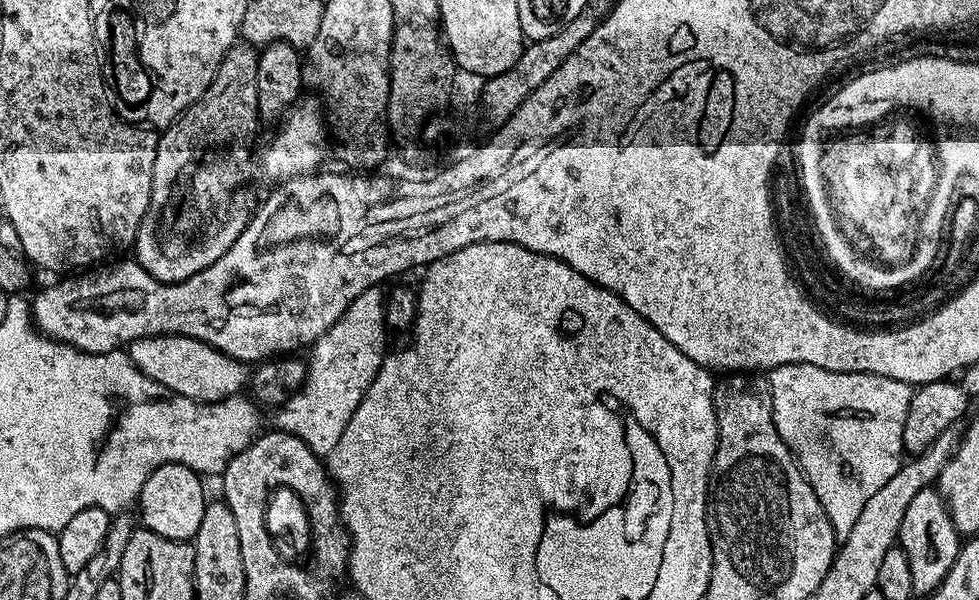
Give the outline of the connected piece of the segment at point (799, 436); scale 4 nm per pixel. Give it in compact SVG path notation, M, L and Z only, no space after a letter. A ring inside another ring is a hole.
M783 364L771 369L767 373L767 378L768 385L770 386L770 394L772 395L774 426L782 438L782 442L786 442L786 446L791 450L793 456L795 456L797 464L804 471L805 478L808 479L810 486L814 490L814 494L818 494L818 502L822 502L822 510L826 514L826 518L830 518L830 526L836 531L837 537L843 538L848 536L850 530L854 530L854 522L858 522L858 514L862 514L863 508L866 507L866 501L884 483L890 482L890 478L894 478L894 474L901 466L902 457L905 455L904 443L902 442L902 426L906 426L906 410L910 410L910 398L914 391L913 385L901 380L895 380L894 378L870 374L869 372L822 370L813 364Z

